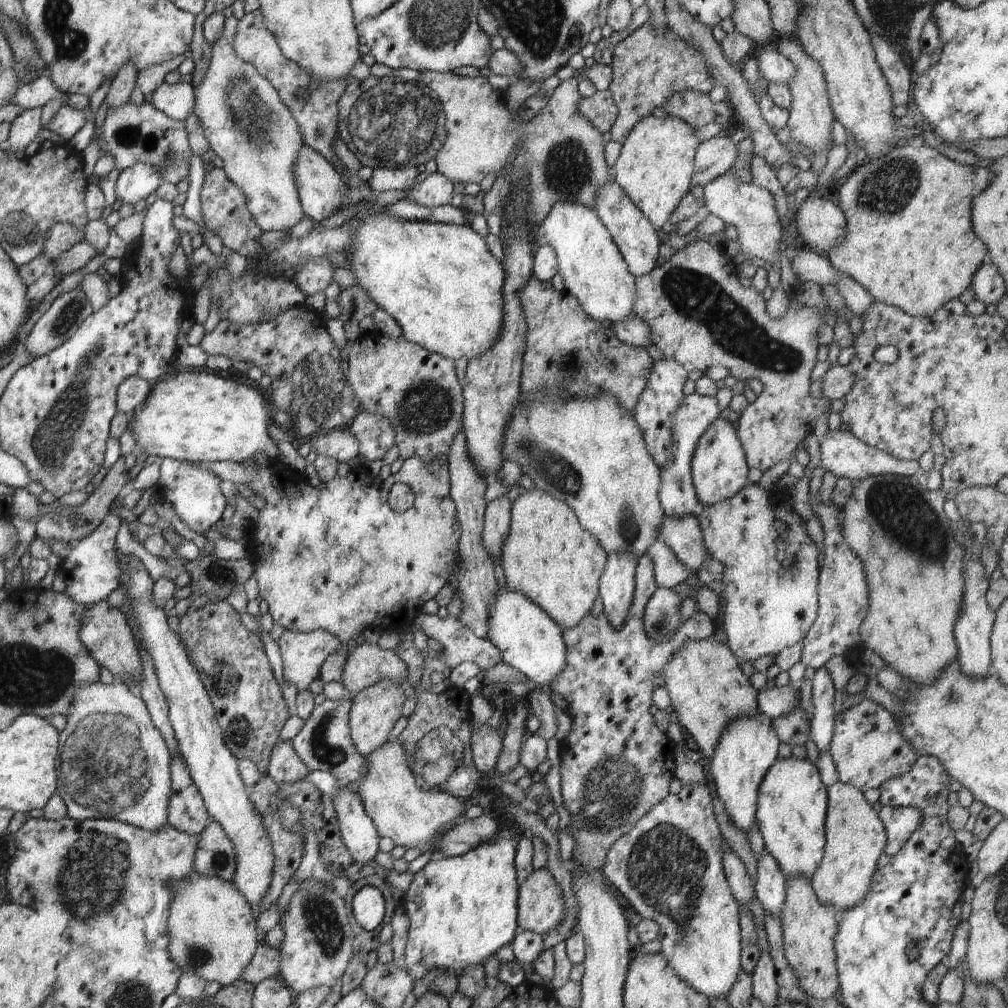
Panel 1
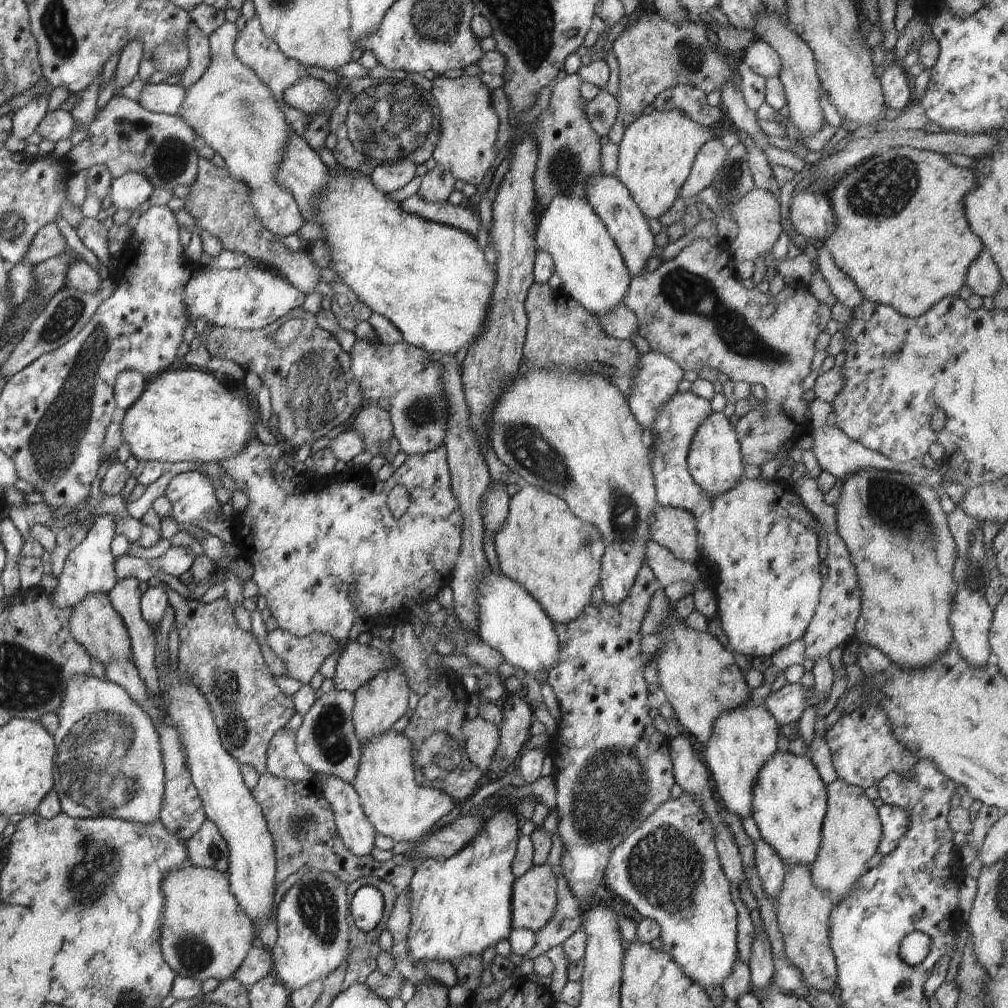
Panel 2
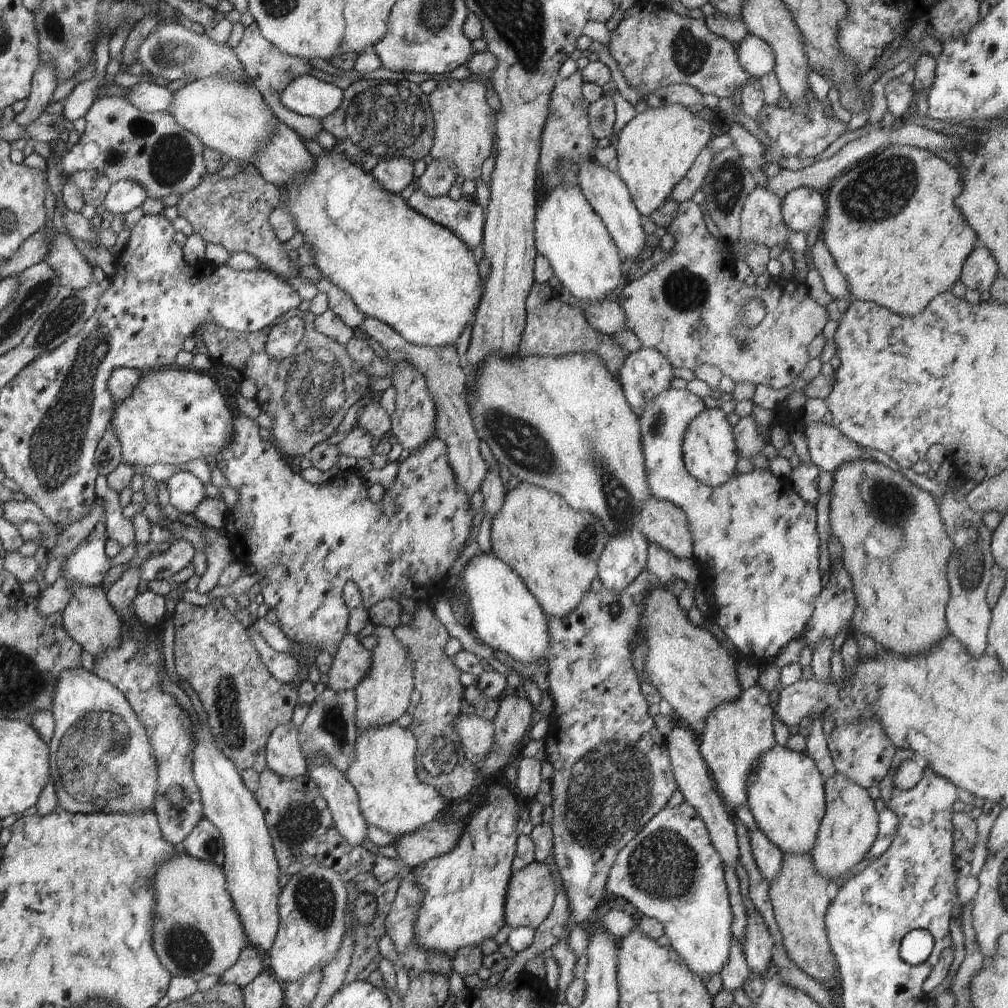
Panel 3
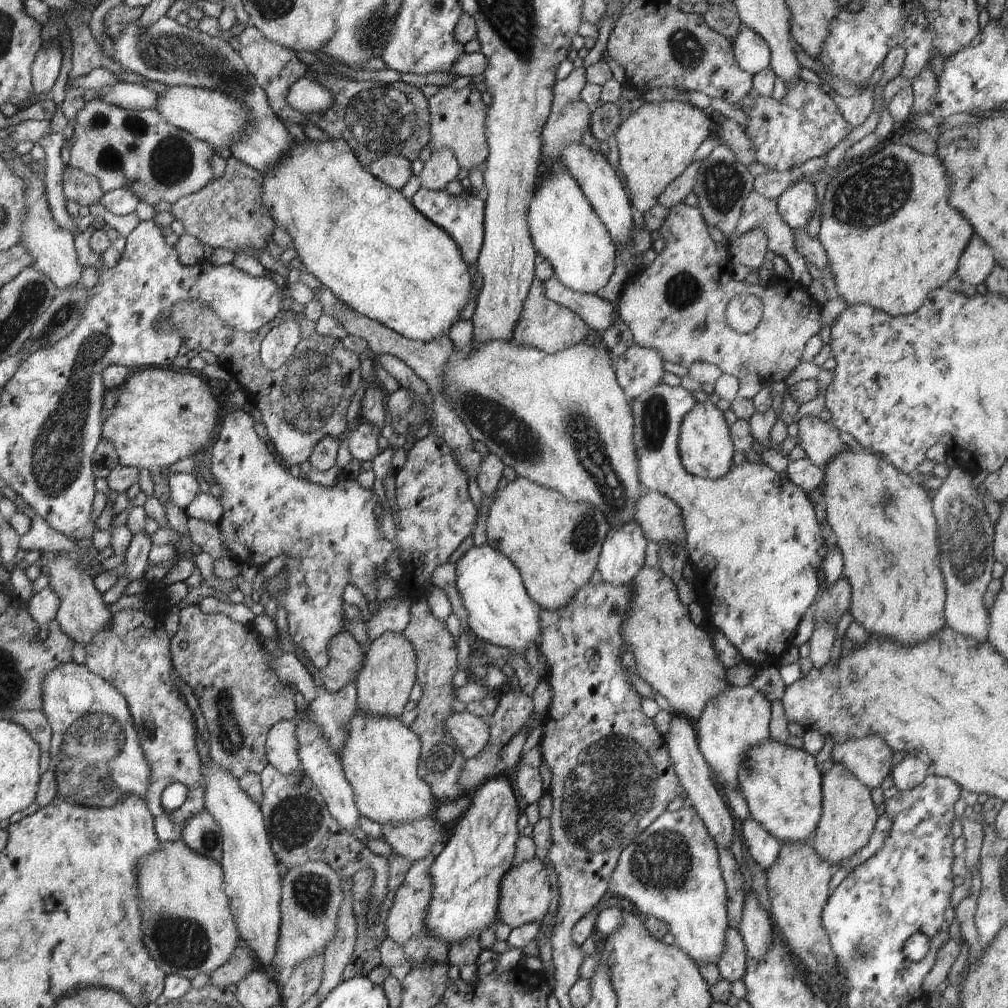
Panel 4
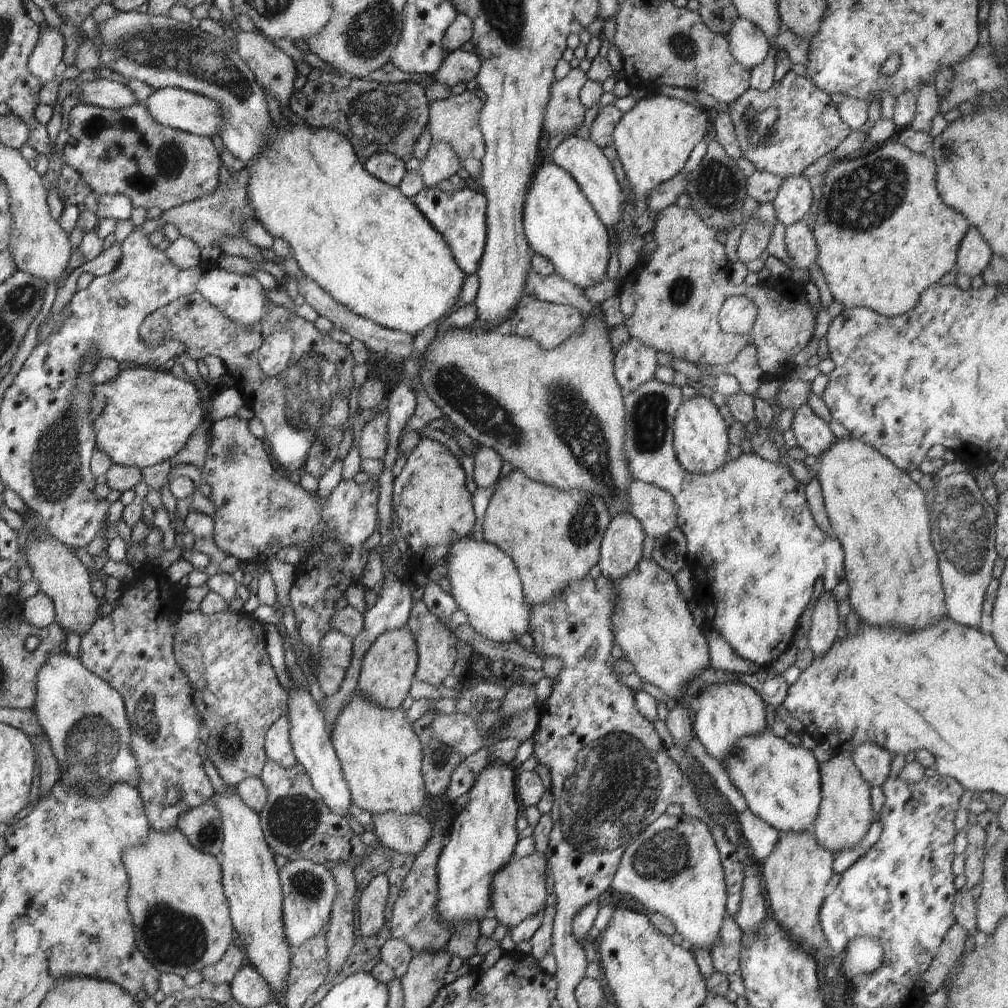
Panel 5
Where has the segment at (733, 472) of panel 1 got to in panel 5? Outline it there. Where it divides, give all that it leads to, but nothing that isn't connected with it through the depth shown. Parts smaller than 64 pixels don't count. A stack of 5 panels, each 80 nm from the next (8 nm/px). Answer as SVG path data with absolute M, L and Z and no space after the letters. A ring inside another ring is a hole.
M696 395L682 401L675 414L673 447L680 464L691 473L712 473L729 460L728 426L718 407L706 395Z

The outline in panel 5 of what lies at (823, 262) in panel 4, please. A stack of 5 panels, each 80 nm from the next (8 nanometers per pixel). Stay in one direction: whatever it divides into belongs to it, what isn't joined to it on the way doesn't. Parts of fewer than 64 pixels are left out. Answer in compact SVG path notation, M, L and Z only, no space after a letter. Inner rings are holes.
M798 221L785 225L785 243L794 269L802 268L803 265L813 265L818 254L817 242L806 223Z

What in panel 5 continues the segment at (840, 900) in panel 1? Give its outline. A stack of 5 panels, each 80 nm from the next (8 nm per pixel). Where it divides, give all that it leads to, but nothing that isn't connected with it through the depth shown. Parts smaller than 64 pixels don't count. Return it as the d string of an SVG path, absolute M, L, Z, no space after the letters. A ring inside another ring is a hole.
M833 752L830 759L819 764L821 776L821 803L814 819L811 834L822 848L832 854L840 849L852 848L869 831L874 822L870 800L871 786L862 778L851 756Z

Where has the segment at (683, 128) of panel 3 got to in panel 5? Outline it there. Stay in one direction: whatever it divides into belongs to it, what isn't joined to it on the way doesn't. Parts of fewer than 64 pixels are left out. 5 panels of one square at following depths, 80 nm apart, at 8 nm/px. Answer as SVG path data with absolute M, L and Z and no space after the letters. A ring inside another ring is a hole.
M659 92L658 95L640 99L631 110L622 115L620 122L613 130L613 146L617 150L626 178L636 196L637 214L641 214L647 209L647 196L653 188L680 174L686 160L690 158L694 146L702 139L706 139L710 121L710 113L700 105L667 97Z

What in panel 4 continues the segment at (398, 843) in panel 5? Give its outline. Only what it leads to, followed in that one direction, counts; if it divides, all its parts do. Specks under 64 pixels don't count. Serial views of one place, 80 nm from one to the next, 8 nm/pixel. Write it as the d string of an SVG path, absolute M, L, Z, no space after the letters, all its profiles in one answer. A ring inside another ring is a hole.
M430 817L396 826L392 823L382 825L381 833L396 854L412 863L424 859L433 851L437 852L447 841L444 828Z

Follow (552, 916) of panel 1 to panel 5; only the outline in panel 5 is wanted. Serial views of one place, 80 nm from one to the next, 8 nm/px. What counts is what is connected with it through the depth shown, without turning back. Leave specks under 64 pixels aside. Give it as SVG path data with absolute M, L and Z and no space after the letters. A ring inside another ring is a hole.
M534 851L531 855L512 857L498 872L494 873L490 883L490 915L504 926L518 926L527 916L534 916L550 901L546 893L547 858L545 853Z

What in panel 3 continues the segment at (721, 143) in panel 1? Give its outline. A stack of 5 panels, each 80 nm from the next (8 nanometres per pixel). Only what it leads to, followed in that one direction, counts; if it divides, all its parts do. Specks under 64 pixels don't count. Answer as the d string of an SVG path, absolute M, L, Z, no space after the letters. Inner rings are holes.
M704 147L692 163L692 166L687 170L686 176L683 176L682 180L673 186L667 200L678 204L690 201L695 192L702 188L704 177L707 176L707 172L711 169L711 162L716 153Z

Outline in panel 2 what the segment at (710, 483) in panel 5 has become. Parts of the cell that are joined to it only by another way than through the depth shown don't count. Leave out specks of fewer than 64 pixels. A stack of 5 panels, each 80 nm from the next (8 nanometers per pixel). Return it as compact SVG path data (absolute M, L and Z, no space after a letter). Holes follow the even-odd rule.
M690 391L680 392L671 396L665 402L665 408L662 407L656 415L653 430L655 431L655 443L650 447L651 454L651 469L653 472L656 496L658 504L665 507L674 507L677 509L682 509L692 513L694 517L696 528L697 528L697 547L699 550L700 557L706 555L708 560L712 560L716 564L718 569L718 574L715 575L715 580L712 583L715 593L717 594L718 601L718 614L720 617L720 622L726 636L728 637L730 643L730 650L734 652L739 652L744 654L744 656L750 656L751 659L754 659L758 656L770 656L772 657L780 648L783 646L788 646L790 642L798 640L798 638L803 638L803 634L806 632L812 617L814 616L816 607L819 603L819 594L821 591L821 586L823 585L823 579L820 575L820 557L818 557L818 537L814 532L814 525L816 524L816 518L812 518L812 514L808 512L806 514L806 508L802 506L800 498L792 492L792 530L788 526L788 520L782 516L784 508L780 508L780 504L788 504L788 488L784 490L780 484L777 484L773 479L768 477L759 476L755 479L750 479L747 477L742 477L736 486L733 486L730 490L720 494L717 498L711 498L711 494L703 491L697 484L694 482L692 475L689 473L687 465L687 454L690 448L691 440L694 436L694 433L697 431L700 423L703 423L703 420L712 413L710 402L704 400L702 397L696 396Z

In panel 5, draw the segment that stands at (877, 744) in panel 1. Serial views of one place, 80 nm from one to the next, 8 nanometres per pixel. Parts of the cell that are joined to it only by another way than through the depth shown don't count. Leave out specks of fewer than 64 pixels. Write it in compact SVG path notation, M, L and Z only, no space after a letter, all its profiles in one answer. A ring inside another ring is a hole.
M874 743L861 744L851 756L862 778L871 786L882 786L890 772L893 755Z

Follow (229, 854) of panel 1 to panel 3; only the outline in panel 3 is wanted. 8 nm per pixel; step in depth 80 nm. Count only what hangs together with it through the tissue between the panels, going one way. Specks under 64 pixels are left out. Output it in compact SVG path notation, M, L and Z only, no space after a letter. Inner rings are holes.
M202 817L192 832L183 840L181 848L195 859L223 865L225 854L221 832L208 820Z

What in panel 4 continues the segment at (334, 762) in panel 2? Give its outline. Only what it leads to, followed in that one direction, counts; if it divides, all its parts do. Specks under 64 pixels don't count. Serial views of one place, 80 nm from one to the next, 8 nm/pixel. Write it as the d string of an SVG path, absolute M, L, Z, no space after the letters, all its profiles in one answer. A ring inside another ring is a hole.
M355 683L346 684L338 692L328 692L323 696L315 698L309 703L309 712L311 719L319 726L321 735L327 740L327 743L335 750L339 758L339 752L347 739L348 721L352 718L357 706L357 688Z

